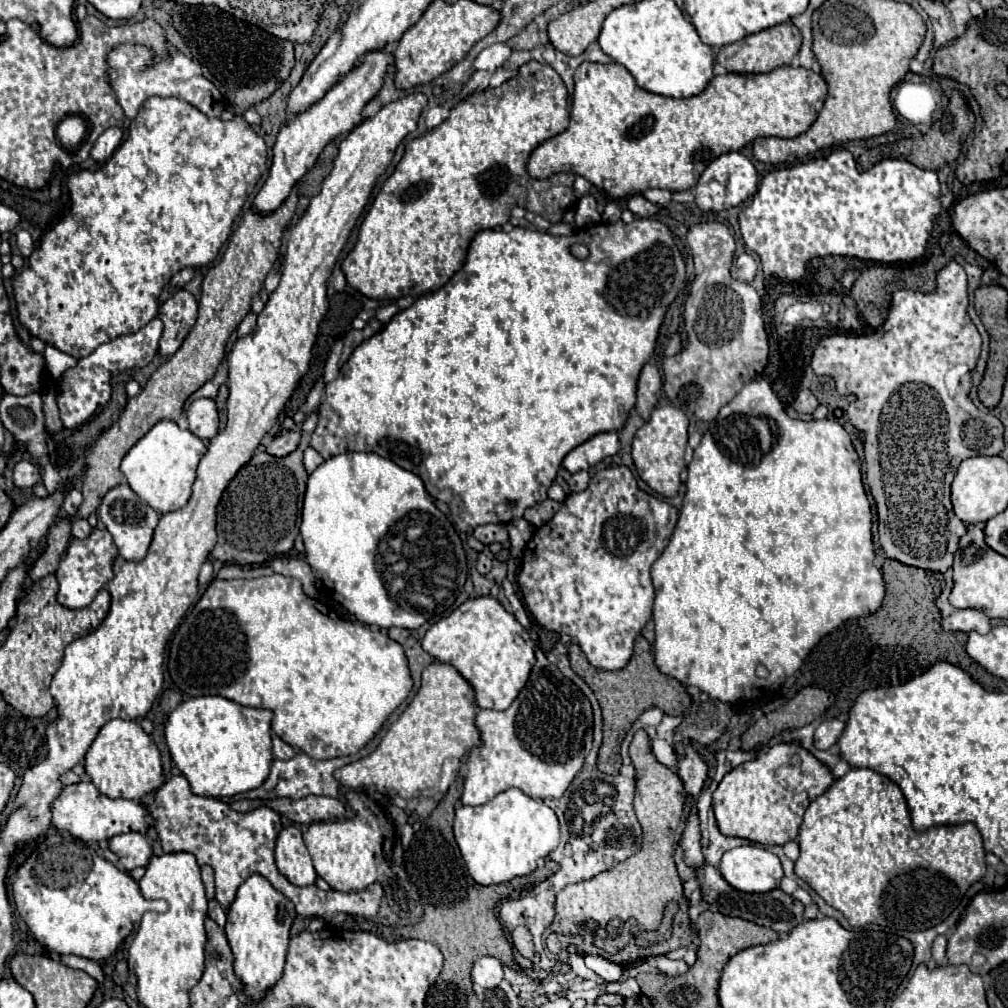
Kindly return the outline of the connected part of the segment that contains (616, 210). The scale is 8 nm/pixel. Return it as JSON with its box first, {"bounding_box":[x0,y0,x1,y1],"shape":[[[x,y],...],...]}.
{"bounding_box":[602,202,621,223],"shape":[[[608,202],[603,213],[602,222],[603,223],[615,223],[620,220],[621,210],[615,202]]]}

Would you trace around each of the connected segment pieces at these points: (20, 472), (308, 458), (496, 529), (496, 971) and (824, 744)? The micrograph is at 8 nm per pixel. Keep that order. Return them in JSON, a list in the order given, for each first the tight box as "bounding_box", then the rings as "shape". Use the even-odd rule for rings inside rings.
[{"bounding_box":[13,460,41,488],"shape":[[[21,460],[15,464],[13,468],[13,482],[19,488],[27,488],[27,486],[35,486],[41,478],[41,470],[37,464],[33,464],[31,460]]]},{"bounding_box":[305,448,323,474],"shape":[[[313,448],[305,450],[305,470],[307,470],[307,474],[311,474],[321,462],[323,462],[323,458],[321,458],[321,454],[317,454],[317,450],[313,450]]]},{"bounding_box":[473,524,509,546],"shape":[[[483,524],[473,530],[473,536],[485,546],[491,542],[505,542],[509,538],[505,524]]]},{"bounding_box":[473,956,503,988],"shape":[[[483,956],[473,964],[473,984],[483,988],[497,988],[503,980],[503,964],[493,956]]]},{"bounding_box":[815,720,845,750],"shape":[[[827,720],[827,722],[823,722],[815,730],[815,746],[819,750],[829,750],[839,740],[843,730],[845,730],[845,722],[841,722],[841,720]]]}]

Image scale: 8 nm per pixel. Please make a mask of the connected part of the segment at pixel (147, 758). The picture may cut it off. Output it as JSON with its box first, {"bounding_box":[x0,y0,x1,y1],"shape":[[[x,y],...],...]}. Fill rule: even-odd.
{"bounding_box":[85,720,165,800],"shape":[[[109,720],[99,730],[85,756],[85,772],[91,776],[99,792],[109,798],[139,800],[165,784],[159,750],[151,736],[145,734],[143,728],[133,720]]]}

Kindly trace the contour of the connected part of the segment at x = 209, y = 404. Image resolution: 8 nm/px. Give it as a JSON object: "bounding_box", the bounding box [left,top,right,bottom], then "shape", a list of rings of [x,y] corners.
{"bounding_box":[187,398,219,440],"shape":[[[197,398],[191,402],[187,410],[189,430],[199,436],[201,440],[211,440],[219,432],[219,414],[215,400],[211,398]]]}

